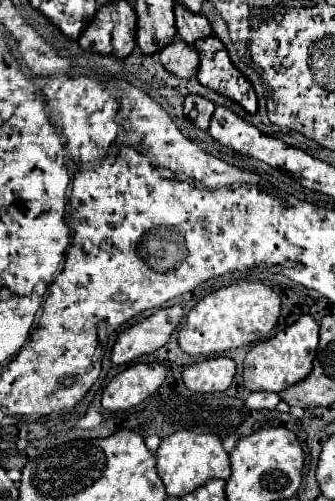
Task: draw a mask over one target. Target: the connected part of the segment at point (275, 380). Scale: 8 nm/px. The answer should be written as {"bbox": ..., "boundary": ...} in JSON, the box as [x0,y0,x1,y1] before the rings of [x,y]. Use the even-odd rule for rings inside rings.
{"bbox":[244,316,318,392],"boundary":[[[300,316],[292,326],[278,332],[274,338],[254,346],[244,360],[244,386],[250,392],[276,392],[298,384],[312,372],[312,362],[318,350],[318,322],[312,316]]]}

